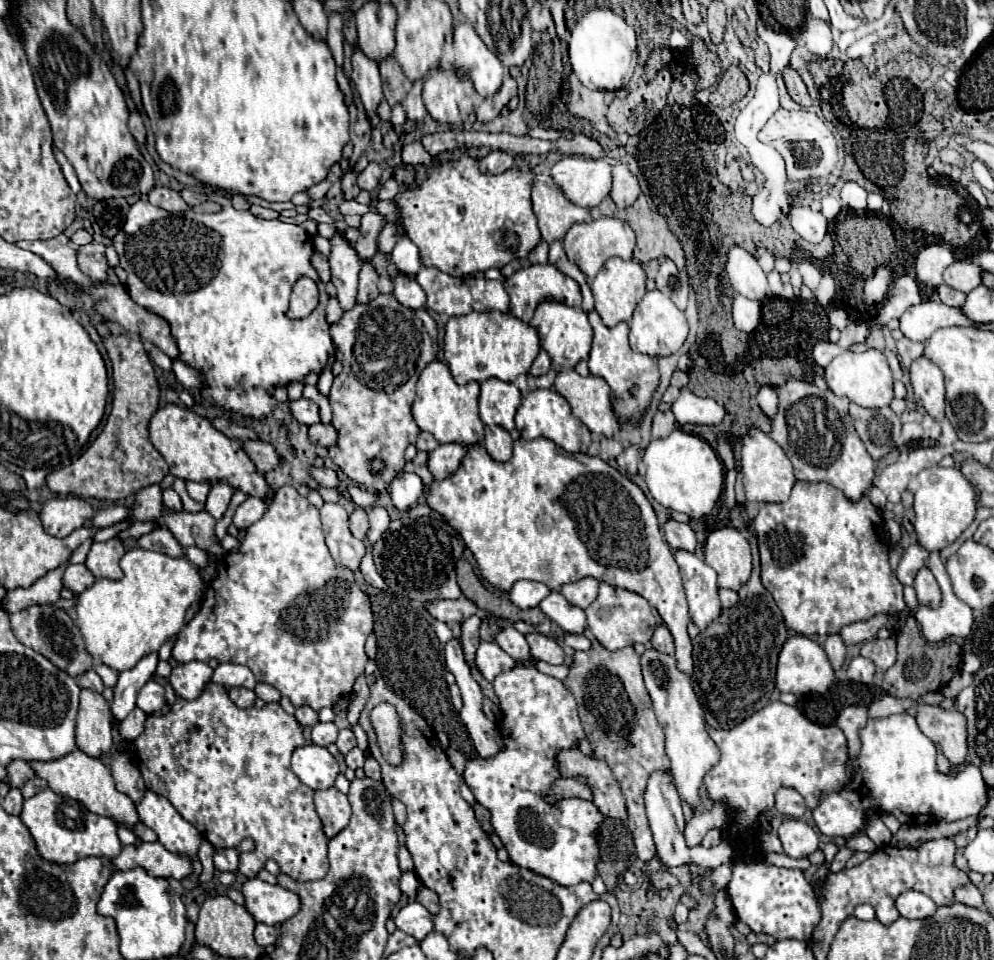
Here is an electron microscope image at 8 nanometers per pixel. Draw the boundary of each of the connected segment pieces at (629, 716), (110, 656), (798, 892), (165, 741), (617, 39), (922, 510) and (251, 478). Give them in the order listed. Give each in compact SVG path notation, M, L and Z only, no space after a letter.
M593 641L589 651L573 653L569 675L563 685L577 701L585 739L593 749L591 757L605 761L619 781L619 789L627 801L627 827L635 841L635 853L647 863L655 857L655 841L647 823L643 793L649 773L655 769L669 769L669 757L665 753L665 733L643 685L639 655L633 647L607 651L599 641Z
M135 547L121 557L121 569L125 573L123 579L119 581L97 579L93 587L79 593L79 599L75 605L75 611L77 611L75 625L83 635L87 653L117 673L131 669L141 657L145 657L151 651L157 651L165 643L165 639L177 635L185 623L185 611L189 609L191 603L199 601L205 591L205 583L199 571L193 569L187 559L171 559L163 553Z
M743 857L735 861L725 893L731 897L737 919L747 923L753 933L767 933L775 939L809 941L817 921L821 921L819 901L799 869L769 867L755 857Z
M209 683L193 701L177 697L167 715L147 715L145 731L135 741L139 771L147 789L165 795L177 811L191 821L197 831L217 849L235 849L243 839L251 837L257 845L253 853L239 855L239 873L255 877L267 859L277 861L279 869L295 881L315 881L329 871L327 845L321 819L313 805L313 789L303 785L291 771L291 753L305 745L301 725L293 715L287 715L279 703L269 703L263 709L237 709L229 701L225 685Z
M597 7L587 11L571 31L569 63L577 79L589 89L623 89L631 81L631 75L637 67L637 43L633 27L629 27L625 19L615 15L611 9Z
M929 467L919 473L919 489L915 493L915 533L919 545L927 551L941 551L955 543L973 523L977 513L977 487L957 467Z
M173 403L159 407L149 423L149 439L153 447L165 457L169 465L169 473L179 479L185 479L185 481L209 479L211 483L225 481L231 487L249 493L251 497L261 497L261 499L269 497L269 485L265 477L255 473L255 467L251 459L245 455L245 451L241 449L241 445L237 441L233 445L233 441L227 439L223 433L219 433L209 423L209 419L185 407L179 407Z

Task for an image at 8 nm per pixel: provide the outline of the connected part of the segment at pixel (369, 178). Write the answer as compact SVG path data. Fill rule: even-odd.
M371 161L357 177L357 185L365 191L373 191L377 185L379 185L379 179L381 179L381 167L379 163Z

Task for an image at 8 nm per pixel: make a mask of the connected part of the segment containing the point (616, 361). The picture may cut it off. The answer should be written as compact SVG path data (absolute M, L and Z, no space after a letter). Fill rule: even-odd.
M597 311L589 313L589 323L595 331L593 337L593 347L591 347L591 355L589 355L589 371L591 375L603 377L607 381L607 385L611 387L611 397L613 397L613 413L619 419L621 425L627 425L629 421L637 421L643 423L653 393L659 387L659 369L653 357L643 355L643 353L635 353L629 347L627 335L629 335L629 325L627 323L619 323L617 327L607 327Z

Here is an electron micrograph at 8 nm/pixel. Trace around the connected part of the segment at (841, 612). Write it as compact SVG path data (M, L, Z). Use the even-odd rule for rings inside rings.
M797 481L785 503L765 503L759 509L755 529L761 553L761 581L781 609L785 625L795 633L807 637L833 635L841 629L841 625L905 609L903 585L893 579L889 567L889 543L883 517L867 493L853 503L831 483Z

